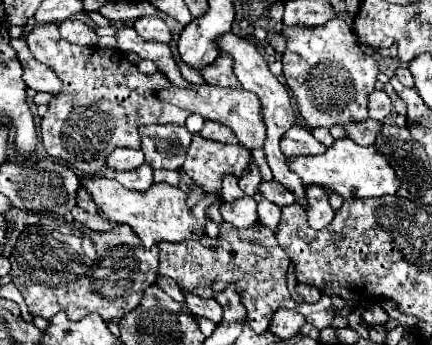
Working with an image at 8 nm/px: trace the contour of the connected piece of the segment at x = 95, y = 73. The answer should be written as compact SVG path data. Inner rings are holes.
M37 24L33 30L27 34L27 46L33 54L35 60L43 62L49 66L59 80L63 82L61 92L57 92L47 108L47 114L41 118L41 140L45 150L53 156L59 158L79 172L87 176L97 176L99 170L103 168L105 156L115 148L115 146L125 146L125 148L141 148L141 136L139 136L139 126L149 126L149 124L185 124L189 112L175 108L173 104L161 102L155 98L157 88L167 86L167 78L159 72L147 76L137 70L135 64L131 64L123 52L117 48L99 48L99 46L77 46L61 38L57 24Z

